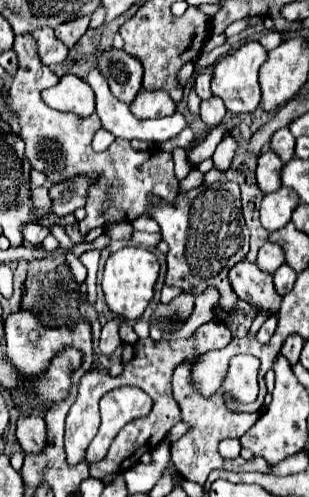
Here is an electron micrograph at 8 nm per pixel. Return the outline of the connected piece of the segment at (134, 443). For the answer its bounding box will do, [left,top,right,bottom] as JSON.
[90,320,232,480]

